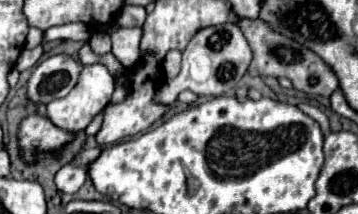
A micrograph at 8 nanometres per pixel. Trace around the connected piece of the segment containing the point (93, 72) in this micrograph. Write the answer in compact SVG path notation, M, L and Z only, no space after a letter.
M102 64L84 66L74 90L68 96L58 98L58 100L48 104L48 118L60 128L66 128L66 130L72 130L72 132L80 132L92 122L92 118L100 110L106 108L106 104L110 102L112 92L114 92L114 76L106 70L106 66L102 66Z

